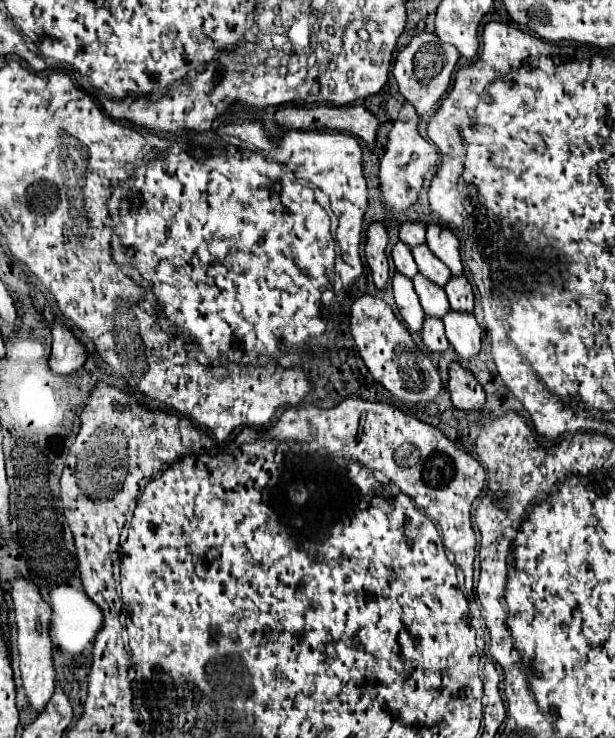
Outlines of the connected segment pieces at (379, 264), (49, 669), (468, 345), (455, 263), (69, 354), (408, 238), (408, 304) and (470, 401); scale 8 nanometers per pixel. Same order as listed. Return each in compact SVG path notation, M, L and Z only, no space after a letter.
M373 223L367 231L367 245L365 245L365 259L367 265L371 267L375 287L379 291L385 289L387 279L389 279L389 263L385 257L385 247L387 247L387 229L383 223Z
M17 579L13 583L13 603L15 603L15 623L17 623L17 651L19 651L19 669L23 679L23 689L27 693L29 705L39 711L47 705L55 691L55 671L51 659L51 639L49 639L49 605L41 599L39 589L27 581Z
M449 311L443 319L445 333L461 361L471 361L481 347L481 327L471 313Z
M427 225L427 247L435 253L439 261L443 261L453 277L463 275L463 265L459 257L459 241L457 237L441 225Z
M55 321L53 325L53 351L49 357L49 367L55 375L73 375L85 363L85 347L73 333L61 323Z
M417 221L401 223L401 227L399 227L399 239L405 241L405 245L409 249L413 249L417 245L423 245L425 243L425 225L417 223Z
M395 273L393 277L393 295L395 303L399 307L399 313L407 325L409 331L421 331L425 313L417 301L417 293L413 293L413 283L411 279L403 277L401 273Z
M451 363L449 367L449 385L447 385L449 393L451 393L451 401L459 411L481 411L481 407L485 405L485 391L483 387L477 383L477 379L473 377L471 371L463 369L457 363Z

